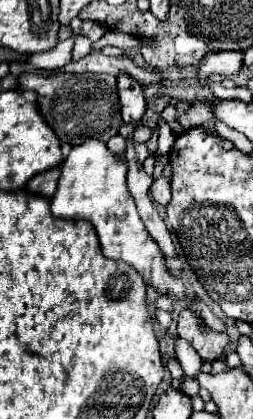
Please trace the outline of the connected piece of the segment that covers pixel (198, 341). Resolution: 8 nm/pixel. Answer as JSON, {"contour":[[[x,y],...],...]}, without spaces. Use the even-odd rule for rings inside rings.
{"contour":[[[183,309],[177,321],[177,335],[185,341],[189,341],[189,345],[201,355],[201,359],[205,361],[215,361],[221,357],[225,345],[229,343],[227,333],[217,333],[209,327],[203,327],[201,319],[189,311]]]}

